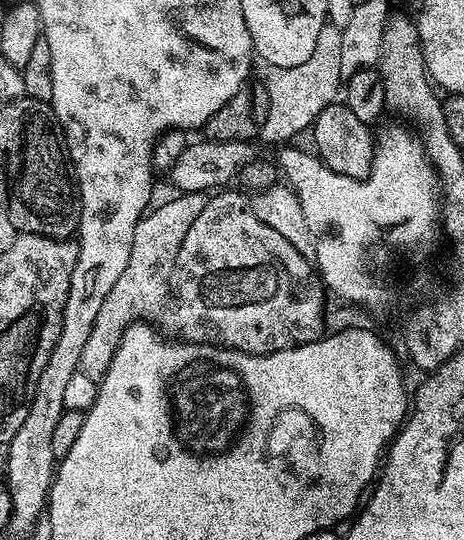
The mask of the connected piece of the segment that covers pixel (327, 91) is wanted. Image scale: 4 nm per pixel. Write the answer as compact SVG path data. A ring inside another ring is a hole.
M323 35L319 43L315 43L315 51L307 63L299 63L299 67L270 68L269 74L263 77L263 84L267 91L267 119L263 119L260 131L262 138L273 133L276 117L285 117L285 121L295 128L301 129L312 126L319 111L323 107L334 104L343 89L343 78L340 73L340 56L342 54L342 40L339 35Z

